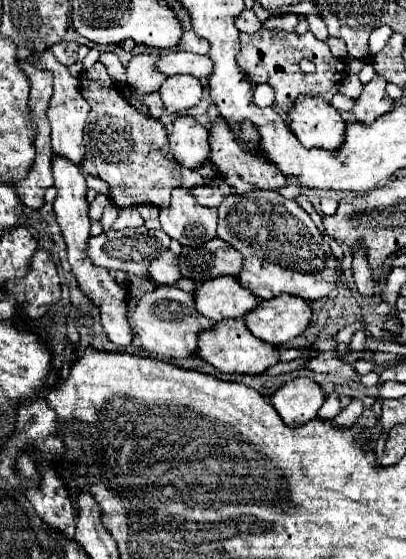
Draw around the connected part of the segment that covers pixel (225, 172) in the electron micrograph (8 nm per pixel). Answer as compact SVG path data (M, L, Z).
M219 119L213 127L211 127L211 161L213 165L219 169L219 173L225 177L227 185L233 187L237 193L247 193L247 191L255 191L255 189L281 189L287 185L287 179L283 173L279 173L279 169L265 161L263 157L259 157L257 153L251 155L251 151L247 153L235 139L235 133L229 129L225 119Z

